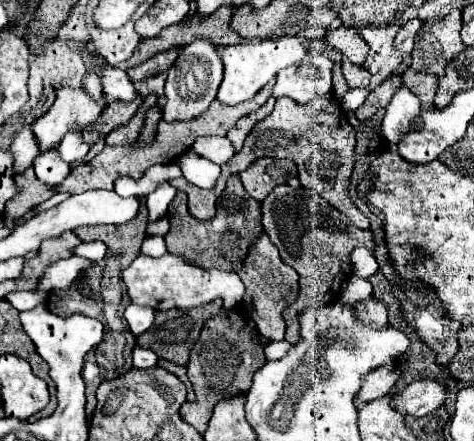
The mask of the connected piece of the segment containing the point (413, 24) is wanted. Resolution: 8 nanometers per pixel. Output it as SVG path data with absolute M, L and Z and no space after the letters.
M410 19L398 33L396 33L396 39L394 39L394 45L396 49L404 51L404 53L410 53L412 51L412 45L414 45L414 35L418 33L422 21L420 19Z

